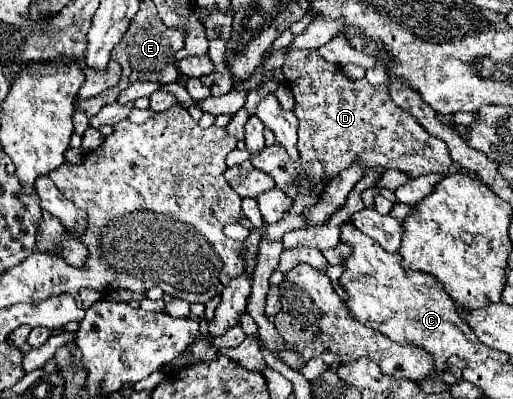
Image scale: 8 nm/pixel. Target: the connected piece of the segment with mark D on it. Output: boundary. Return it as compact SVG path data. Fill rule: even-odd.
M289 51L283 63L283 75L287 85L295 95L295 109L293 113L299 119L299 141L297 151L301 161L319 159L325 165L325 175L331 179L339 171L347 169L355 159L361 159L367 167L389 167L401 169L411 177L419 177L425 173L447 173L447 147L437 137L429 135L413 115L401 111L393 99L389 99L389 87L373 87L367 79L351 81L343 75L337 63L327 63L317 51Z

